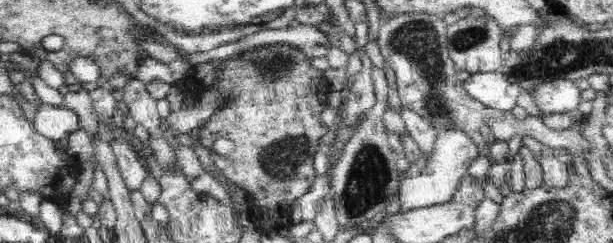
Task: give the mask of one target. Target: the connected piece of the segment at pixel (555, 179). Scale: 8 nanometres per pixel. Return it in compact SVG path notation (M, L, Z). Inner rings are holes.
M523 137L522 141L538 159L543 169L543 183L547 186L564 187L568 183L567 166L557 159L559 151L542 145L531 137Z

